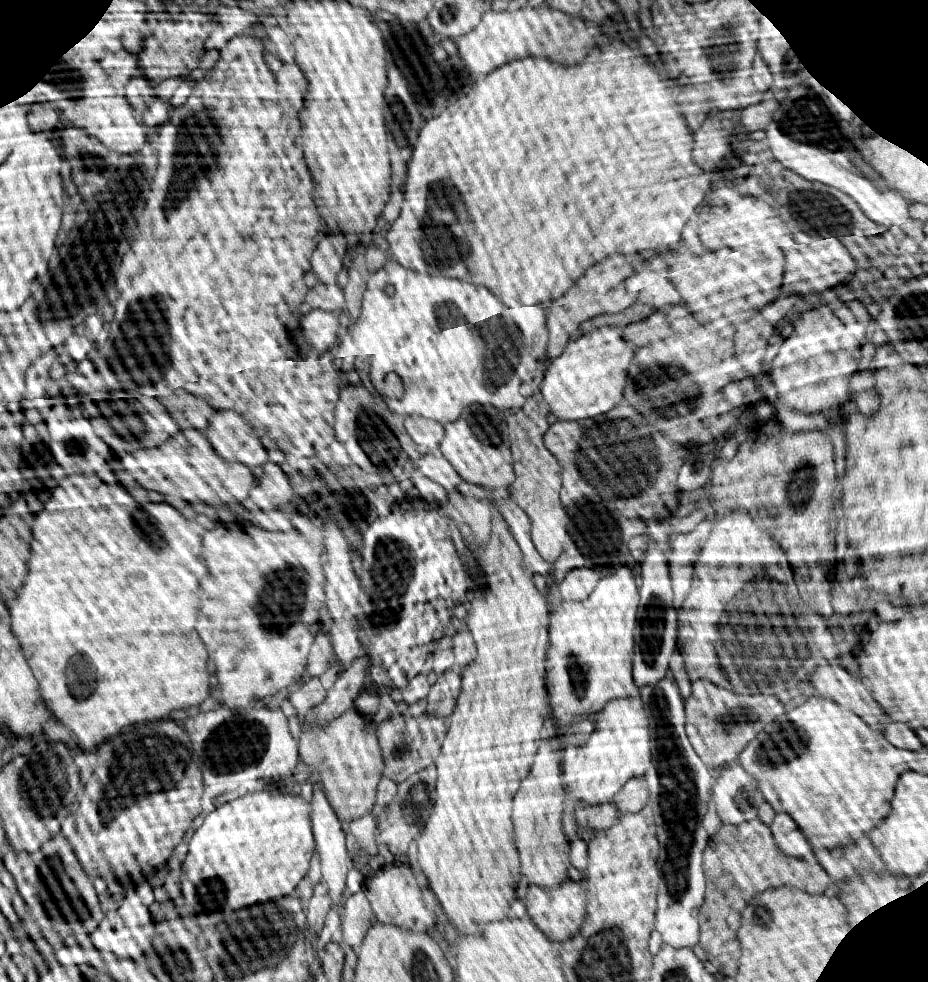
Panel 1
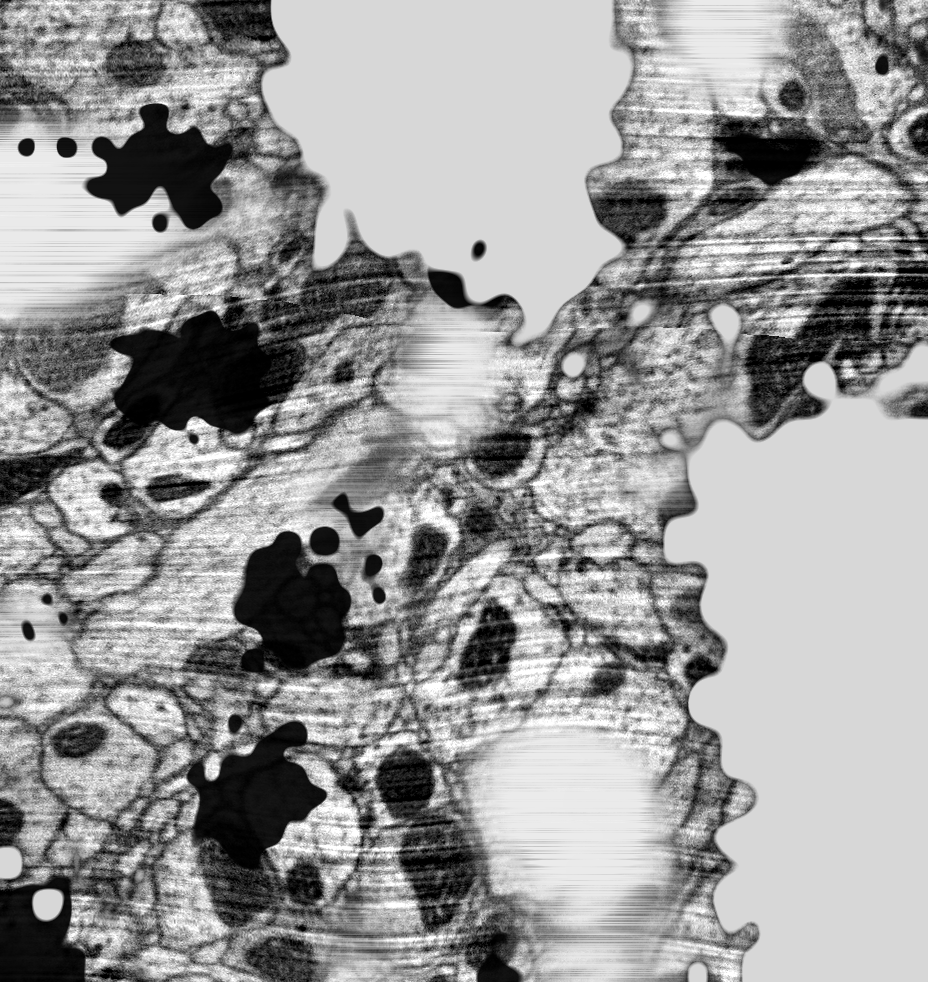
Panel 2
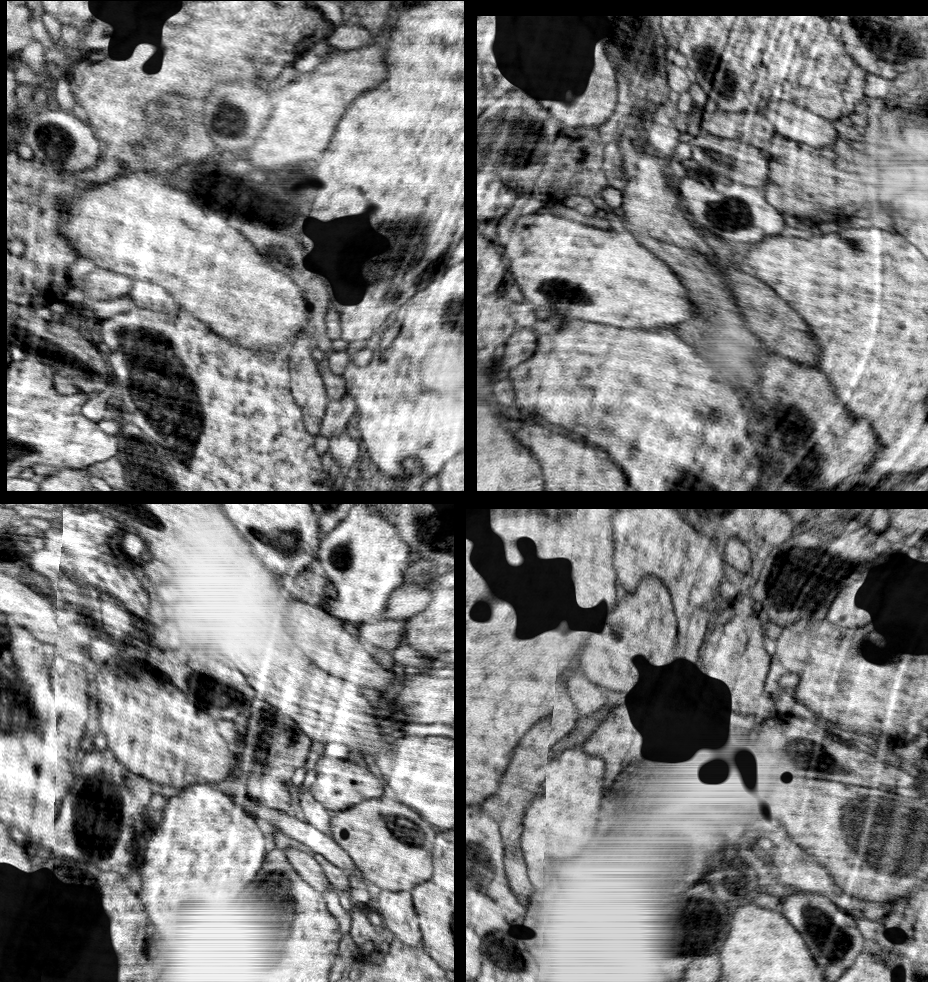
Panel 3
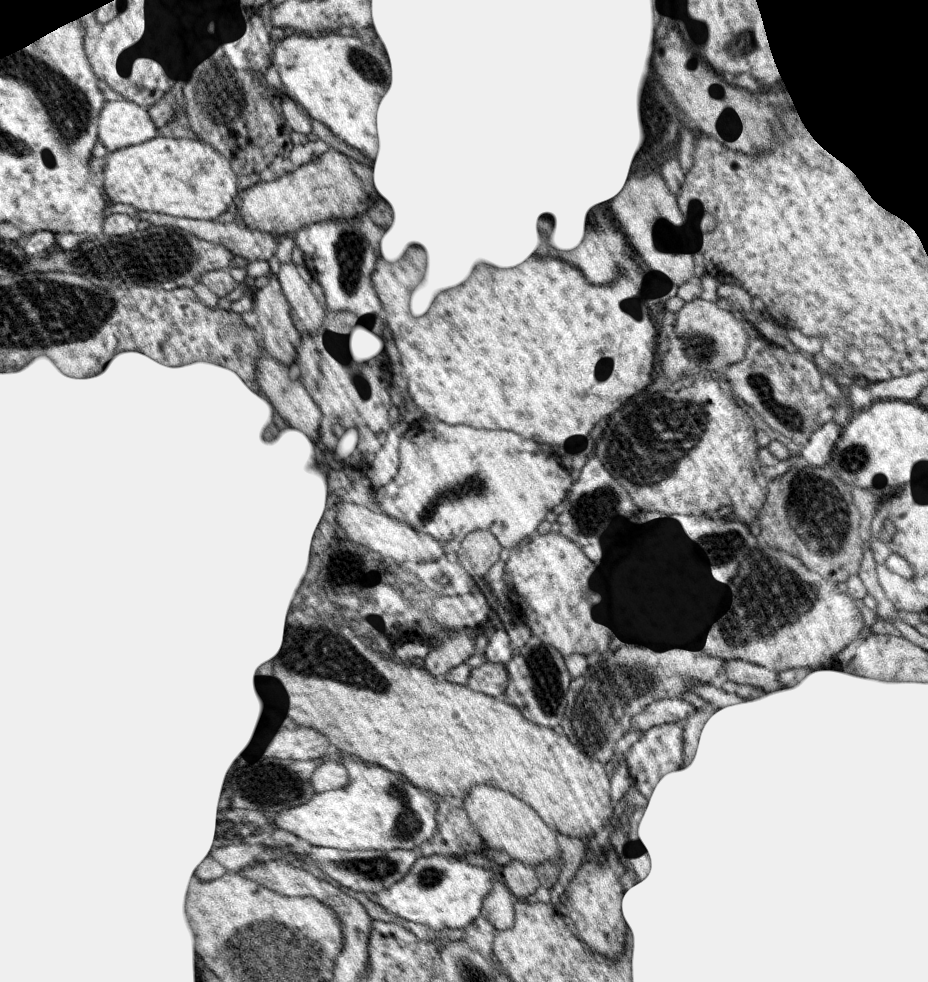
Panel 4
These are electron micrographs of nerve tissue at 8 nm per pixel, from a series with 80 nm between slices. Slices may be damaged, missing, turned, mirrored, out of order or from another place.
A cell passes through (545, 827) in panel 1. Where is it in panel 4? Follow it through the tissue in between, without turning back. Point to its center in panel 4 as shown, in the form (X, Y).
(502, 821)

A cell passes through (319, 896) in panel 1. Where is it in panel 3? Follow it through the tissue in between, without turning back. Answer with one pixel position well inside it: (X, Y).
(309, 868)

